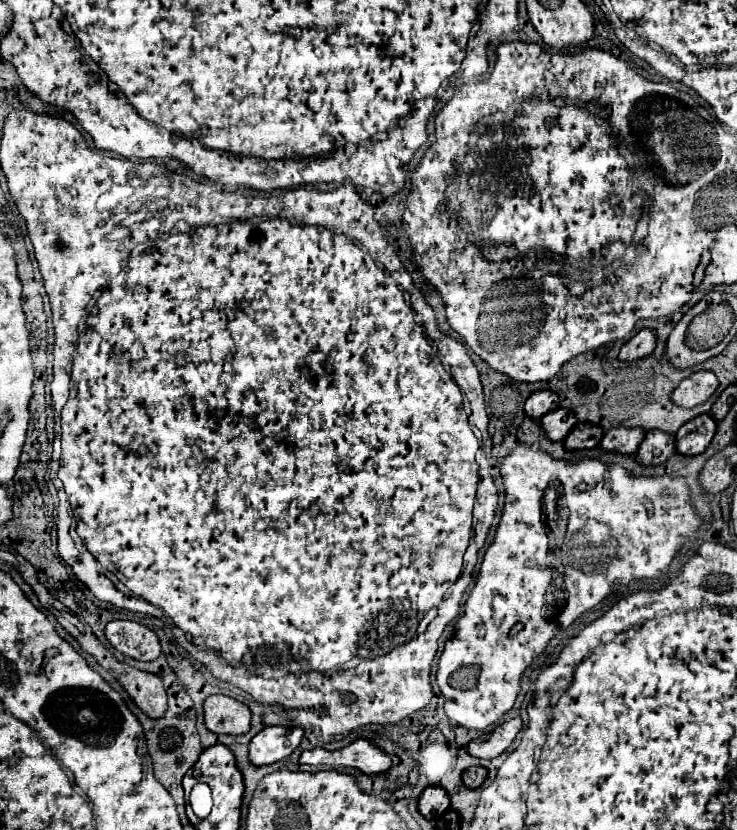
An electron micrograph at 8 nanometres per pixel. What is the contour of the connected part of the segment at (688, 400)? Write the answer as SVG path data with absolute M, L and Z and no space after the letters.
M697 370L691 376L683 378L681 384L673 390L673 400L683 408L693 408L697 404L703 404L717 388L719 388L719 380L715 372Z

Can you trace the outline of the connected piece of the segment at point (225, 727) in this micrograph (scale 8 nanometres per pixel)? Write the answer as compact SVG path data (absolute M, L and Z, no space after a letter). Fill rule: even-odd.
M209 696L205 700L205 726L213 734L245 734L249 732L251 710L231 696Z

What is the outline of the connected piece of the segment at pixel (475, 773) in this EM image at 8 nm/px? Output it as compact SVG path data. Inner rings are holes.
M471 766L463 774L463 782L467 788L479 788L485 782L485 778L487 778L487 768L483 766Z

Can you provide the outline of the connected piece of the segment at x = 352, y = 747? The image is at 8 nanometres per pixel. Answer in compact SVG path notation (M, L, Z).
M365 738L351 742L343 750L333 750L333 752L323 748L305 750L299 760L303 764L325 764L331 768L339 768L339 766L357 768L365 774L381 774L391 768L389 754Z

